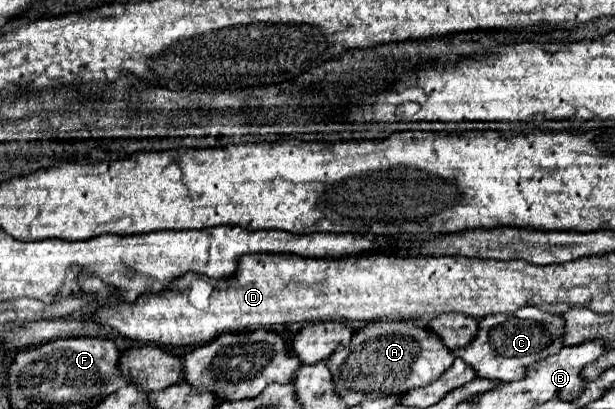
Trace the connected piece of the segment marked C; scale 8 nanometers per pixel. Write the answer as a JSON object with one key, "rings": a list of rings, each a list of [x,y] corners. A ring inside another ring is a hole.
{"rings":[[[521,307],[515,313],[489,315],[481,319],[481,327],[477,331],[477,339],[465,347],[465,351],[453,351],[457,357],[465,359],[465,363],[473,365],[479,377],[499,379],[499,381],[515,381],[527,375],[527,369],[541,359],[557,355],[565,343],[565,319],[561,315],[553,315],[541,311],[539,307]]]}

